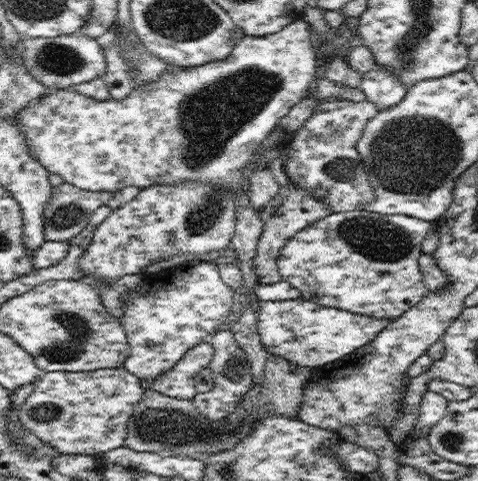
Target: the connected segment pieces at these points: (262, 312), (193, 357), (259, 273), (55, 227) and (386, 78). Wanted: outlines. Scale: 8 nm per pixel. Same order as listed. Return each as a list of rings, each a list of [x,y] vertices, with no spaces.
[[[302,298],[280,301],[254,299],[257,314],[257,329],[268,353],[285,358],[298,366],[322,367],[353,350],[372,342],[382,332],[391,318],[374,318],[363,314],[317,305]]]
[[[205,340],[193,346],[168,372],[155,379],[144,379],[144,390],[151,388],[169,397],[190,400],[196,396],[195,378],[203,368],[209,366],[214,356],[214,347]]]
[[[290,183],[287,187],[280,188],[273,199],[263,204],[259,210],[263,229],[257,244],[256,254],[251,260],[253,273],[257,276],[260,285],[274,284],[282,280],[278,258],[284,245],[303,228],[333,213],[333,210],[321,199],[325,196],[327,196],[327,191],[324,189],[302,190],[294,183]]]
[[[68,182],[51,187],[51,197],[48,199],[48,204],[44,207],[43,212],[45,240],[69,241],[75,237],[89,224],[89,219],[97,208],[110,205],[109,200],[112,195],[113,193],[102,190],[100,192],[82,190]]]
[[[376,66],[362,75],[359,88],[380,111],[398,104],[407,94],[402,82],[386,68]]]

